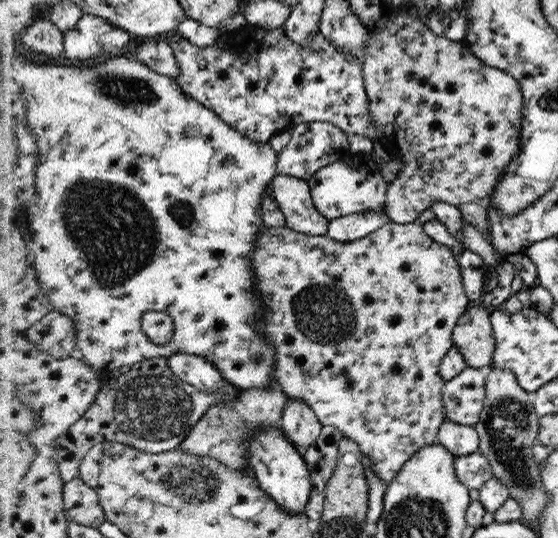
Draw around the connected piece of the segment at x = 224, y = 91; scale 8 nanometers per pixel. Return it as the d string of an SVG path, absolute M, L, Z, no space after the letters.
M251 24L231 34L223 33L210 49L201 49L182 34L173 36L170 45L179 61L181 76L176 80L181 88L255 143L268 143L282 130L313 121L329 122L346 133L356 133L372 140L380 137L380 129L371 121L367 105L362 61L339 52L339 48L335 48L335 44L331 44L319 29L303 48L295 46L295 41L286 35L284 27L265 29Z

